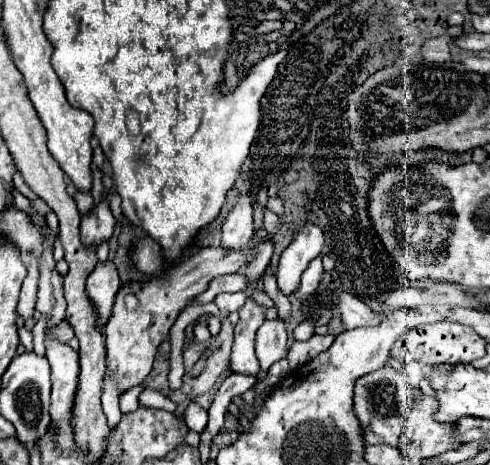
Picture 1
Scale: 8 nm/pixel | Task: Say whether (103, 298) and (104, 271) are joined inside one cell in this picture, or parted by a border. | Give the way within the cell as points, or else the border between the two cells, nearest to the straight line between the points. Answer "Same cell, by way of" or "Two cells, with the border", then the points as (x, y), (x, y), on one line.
Same cell, by way of (104, 285)

